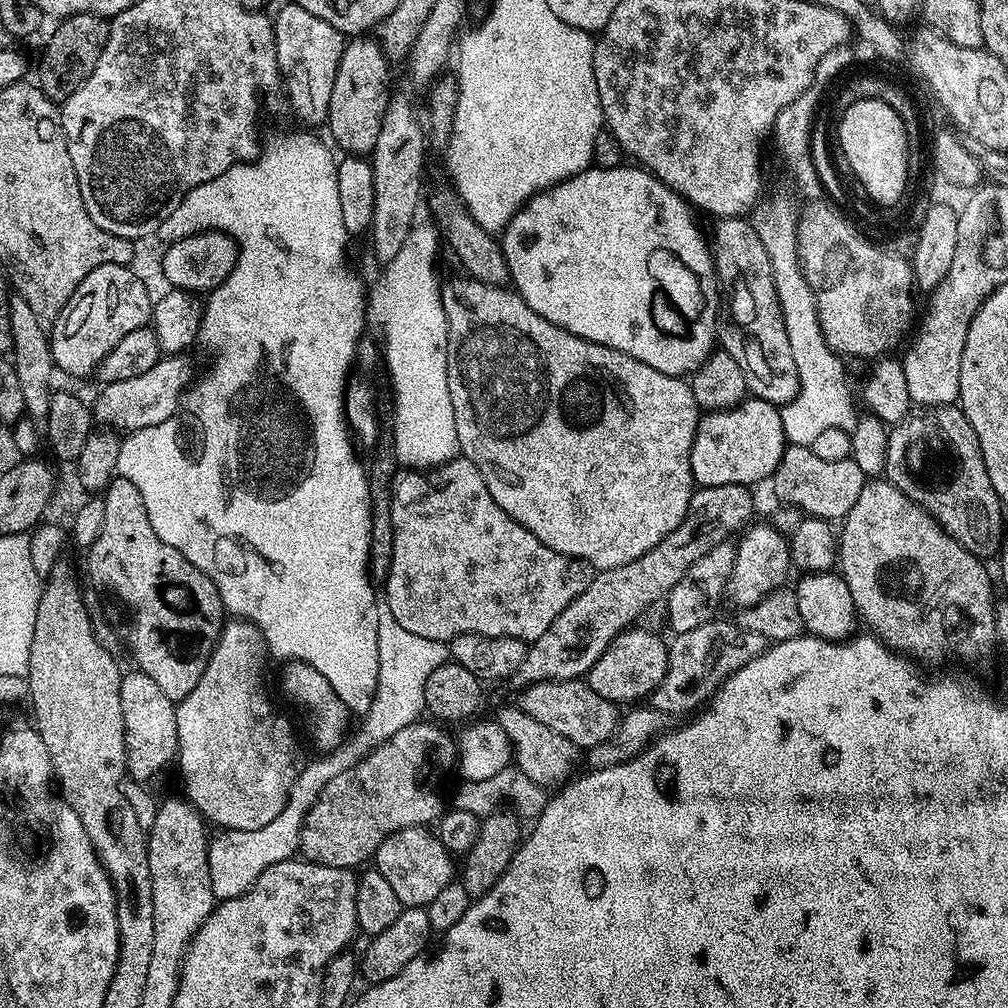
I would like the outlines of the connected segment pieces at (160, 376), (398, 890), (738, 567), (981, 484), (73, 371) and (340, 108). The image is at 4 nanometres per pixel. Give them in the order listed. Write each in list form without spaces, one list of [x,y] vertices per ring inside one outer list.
[[[184,354],[165,355],[150,370],[135,378],[122,378],[122,382],[110,382],[101,387],[94,400],[94,416],[101,425],[121,434],[137,432],[146,426],[158,426],[166,422],[180,406],[181,399],[193,383],[192,364]]]
[[[424,826],[415,828],[403,828],[394,834],[390,834],[378,846],[374,857],[374,868],[390,882],[394,894],[398,894],[401,905],[409,908],[422,908],[430,902],[442,890],[446,890],[448,884],[453,883],[458,868],[452,865],[453,853],[446,846],[442,846],[439,835],[435,831]]]
[[[771,523],[756,524],[753,528],[745,527],[735,541],[736,557],[732,573],[726,589],[727,599],[737,604],[737,609],[743,610],[762,602],[776,589],[785,587],[788,571],[793,571],[792,555],[788,549],[788,536],[779,532]]]
[[[955,403],[917,407],[903,422],[897,423],[888,434],[883,475],[894,487],[902,490],[906,498],[925,508],[944,527],[944,532],[953,536],[963,548],[981,558],[995,557],[999,553],[1000,544],[1006,538],[1006,508],[994,490],[994,482],[990,482],[990,474],[986,474],[986,462],[974,426],[970,426],[966,414]]]
[[[103,264],[90,270],[90,274],[82,278],[78,290],[74,290],[68,305],[55,317],[53,324],[56,325],[50,328],[50,339],[52,357],[61,373],[65,372],[68,376],[88,376],[92,372],[93,375],[106,358],[106,354],[110,354],[110,350],[114,350],[114,346],[118,346],[118,342],[122,342],[126,334],[145,327],[151,321],[153,293],[148,293],[147,286],[131,272],[132,270],[123,264]]]
[[[352,38],[345,43],[344,53],[338,62],[338,74],[334,78],[334,91],[330,93],[326,125],[326,131],[332,135],[331,143],[337,149],[340,147],[341,153],[367,157],[374,150],[383,115],[386,114],[388,100],[394,89],[392,72],[388,67],[390,61],[380,49],[379,39]]]

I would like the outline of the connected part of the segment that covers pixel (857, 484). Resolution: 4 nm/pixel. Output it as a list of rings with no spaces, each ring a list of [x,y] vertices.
[[[788,444],[778,462],[776,473],[770,477],[772,492],[780,499],[781,505],[798,508],[801,513],[829,522],[843,521],[850,506],[858,502],[858,494],[862,494],[865,482],[865,474],[851,458],[842,462],[825,462],[812,452],[811,447],[803,444]]]

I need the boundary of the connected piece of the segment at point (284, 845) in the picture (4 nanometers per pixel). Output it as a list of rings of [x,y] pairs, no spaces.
[[[362,730],[357,738],[352,737],[343,745],[336,747],[330,753],[317,755],[297,771],[294,782],[288,791],[287,802],[284,803],[282,813],[278,814],[272,822],[258,830],[232,830],[223,829],[209,841],[207,865],[210,867],[211,890],[217,901],[229,900],[247,892],[261,873],[265,872],[270,865],[280,861],[293,859],[300,849],[301,826],[305,816],[319,794],[325,789],[326,783],[336,778],[350,767],[356,766],[367,753],[373,751],[376,744],[372,736]]]

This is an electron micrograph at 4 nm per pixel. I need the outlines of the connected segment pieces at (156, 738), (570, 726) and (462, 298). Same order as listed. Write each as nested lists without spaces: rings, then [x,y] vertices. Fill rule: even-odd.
[[[132,670],[120,682],[120,697],[122,698],[122,718],[124,719],[124,741],[126,742],[126,758],[128,759],[127,775],[133,780],[148,782],[151,776],[156,776],[168,763],[175,761],[178,756],[178,722],[176,721],[176,704],[162,694],[162,689],[154,678],[145,672]]]
[[[583,679],[574,680],[547,680],[537,684],[529,684],[519,693],[518,707],[530,718],[550,726],[562,738],[570,738],[577,749],[587,750],[598,746],[598,742],[604,742],[614,734],[616,725],[619,724],[622,715],[621,709],[612,704],[602,694],[594,694],[590,686]]]
[[[460,274],[457,280],[443,281],[440,297],[446,310],[448,327],[448,393],[450,402],[454,402],[454,426],[458,430],[460,452],[470,462],[474,462],[474,466],[478,466],[494,502],[498,502],[498,506],[502,506],[502,510],[506,510],[514,522],[530,530],[530,534],[550,546],[550,550],[574,556],[596,570],[626,566],[626,562],[642,558],[646,550],[658,546],[666,534],[670,534],[683,522],[694,491],[690,450],[702,415],[702,409],[694,402],[692,385],[687,379],[662,374],[654,370],[654,366],[646,366],[646,362],[638,362],[638,358],[622,354],[622,350],[578,338],[564,328],[546,322],[542,314],[534,314],[524,299],[508,286],[495,288]]]

